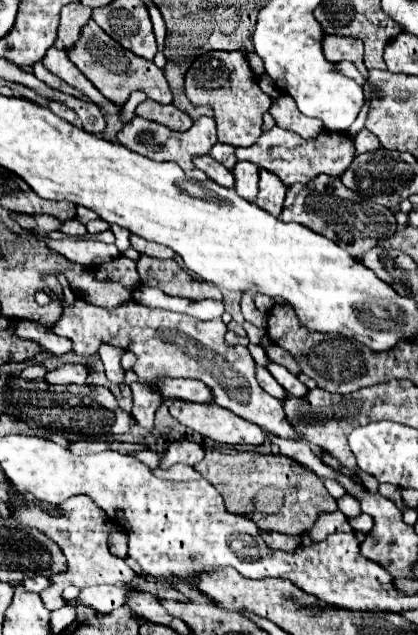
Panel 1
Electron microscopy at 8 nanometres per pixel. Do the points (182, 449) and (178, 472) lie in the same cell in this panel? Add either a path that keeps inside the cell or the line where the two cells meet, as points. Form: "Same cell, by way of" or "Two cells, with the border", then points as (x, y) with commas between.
Two cells, with the border (159, 468), (169, 469), (171, 466), (177, 464), (194, 466)

